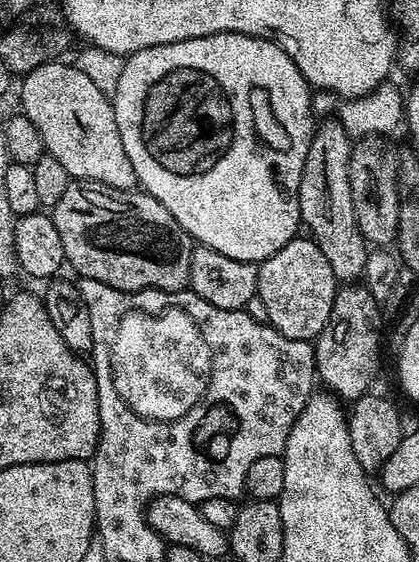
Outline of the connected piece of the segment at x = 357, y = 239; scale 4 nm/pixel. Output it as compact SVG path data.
M340 120L321 122L309 143L307 159L300 175L299 205L302 224L330 262L331 271L339 283L349 285L364 276L368 244L355 221L349 177L352 140Z

